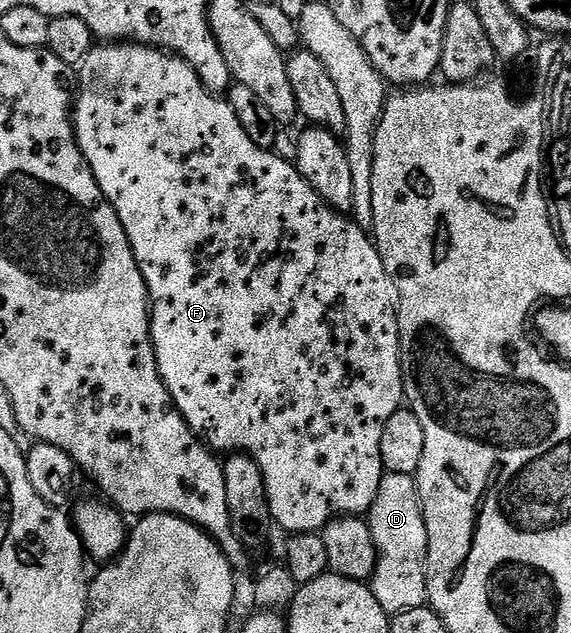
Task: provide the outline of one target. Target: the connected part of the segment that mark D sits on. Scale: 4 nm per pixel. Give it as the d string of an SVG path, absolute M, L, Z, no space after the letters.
M385 473L375 495L375 503L367 514L371 539L377 548L377 566L371 578L371 588L379 607L390 615L426 608L427 527L421 514L417 494L417 478L411 473Z

